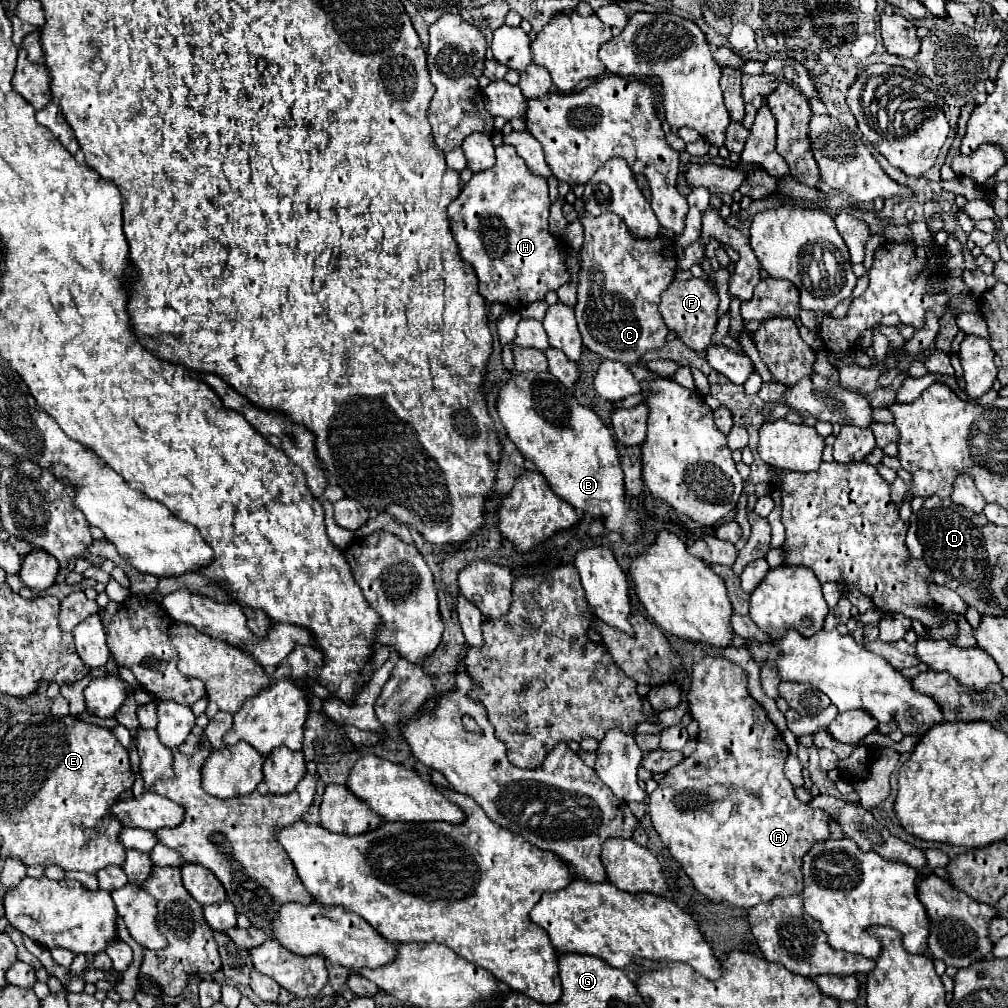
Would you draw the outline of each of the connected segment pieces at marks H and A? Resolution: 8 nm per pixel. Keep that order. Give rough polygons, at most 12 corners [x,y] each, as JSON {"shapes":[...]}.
{"shapes":[[[510,146],[448,206],[480,296],[522,310],[570,280],[546,180]],[[720,656],[692,668],[694,754],[648,796],[694,888],[752,908],[802,890],[828,814]]]}

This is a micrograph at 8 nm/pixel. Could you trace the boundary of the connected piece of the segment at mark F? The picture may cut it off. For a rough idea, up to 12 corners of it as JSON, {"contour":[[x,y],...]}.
{"contour":[[702,278],[674,280],[660,312],[702,352],[718,322],[718,292]]}

